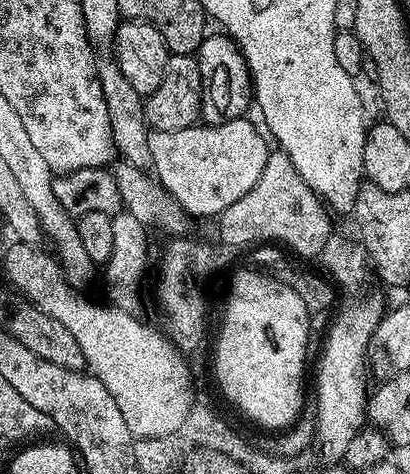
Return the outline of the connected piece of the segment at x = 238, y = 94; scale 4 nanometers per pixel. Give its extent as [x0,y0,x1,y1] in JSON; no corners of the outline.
[195,32,254,126]

